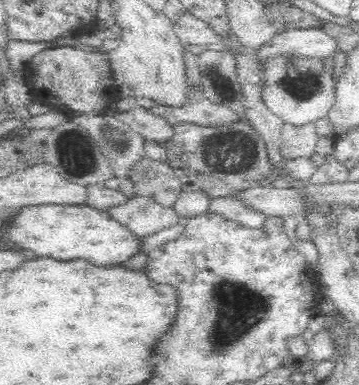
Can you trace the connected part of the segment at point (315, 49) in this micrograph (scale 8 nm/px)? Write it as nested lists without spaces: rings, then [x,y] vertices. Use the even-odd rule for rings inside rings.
[[[291,29],[278,33],[256,57],[264,63],[269,57],[295,55],[319,60],[333,58],[339,51],[337,41],[322,29]]]

